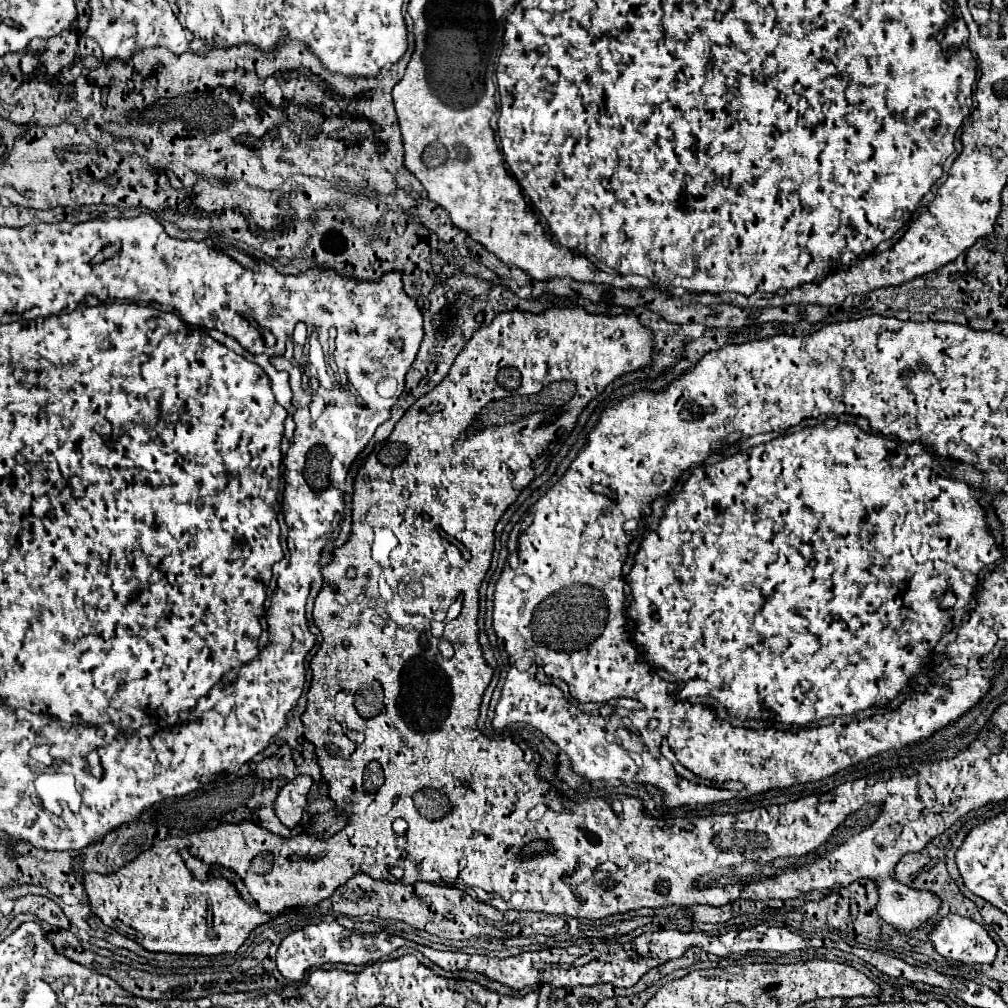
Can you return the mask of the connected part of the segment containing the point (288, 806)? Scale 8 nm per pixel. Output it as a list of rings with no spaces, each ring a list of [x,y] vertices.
[[[299,774],[277,792],[273,810],[287,828],[295,828],[299,824],[303,810],[307,806],[309,788],[311,788],[311,776]]]

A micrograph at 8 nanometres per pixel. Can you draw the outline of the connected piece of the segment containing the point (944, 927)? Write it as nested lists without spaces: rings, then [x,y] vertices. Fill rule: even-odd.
[[[949,914],[939,920],[929,932],[929,940],[943,958],[953,958],[965,964],[991,964],[997,954],[997,946],[987,930],[959,914]]]

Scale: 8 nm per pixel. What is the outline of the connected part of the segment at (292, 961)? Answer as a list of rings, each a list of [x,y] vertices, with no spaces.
[[[319,922],[319,924],[309,924],[297,932],[291,932],[279,946],[277,950],[277,968],[279,972],[293,980],[299,982],[307,970],[321,968],[325,964],[355,964],[363,966],[367,962],[377,962],[379,958],[391,954],[393,950],[401,948],[401,938],[391,936],[387,932],[379,934],[355,934],[349,930],[343,930],[339,934],[339,924],[337,922]]]

